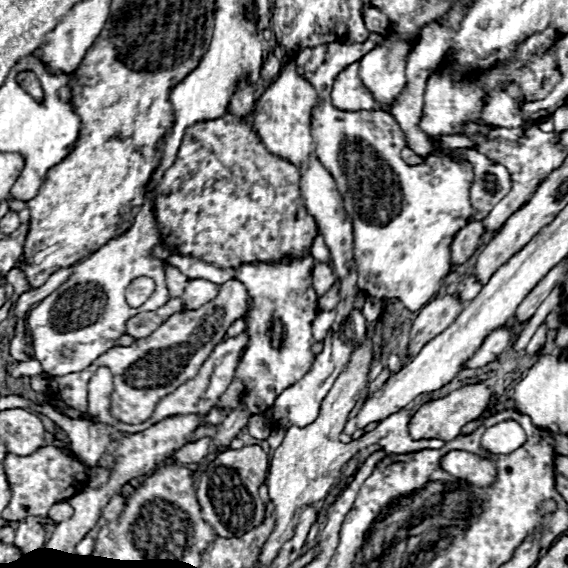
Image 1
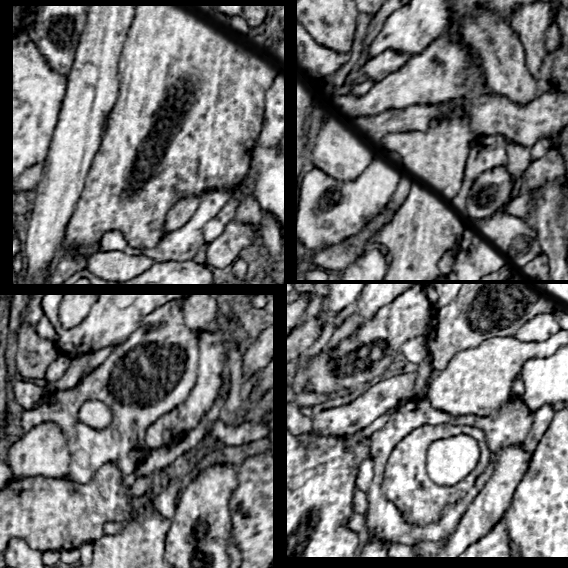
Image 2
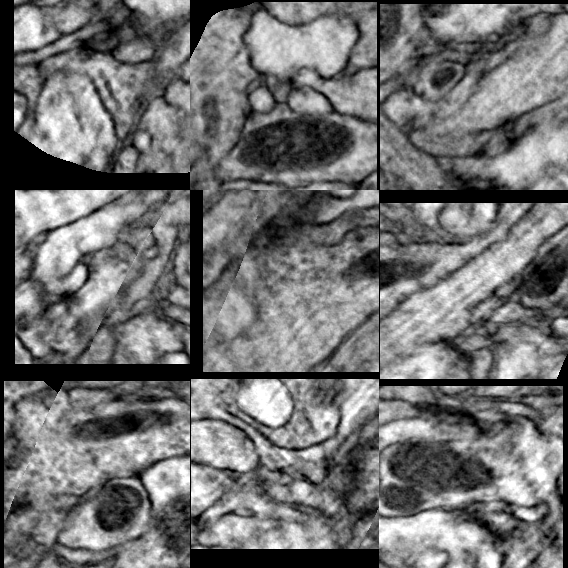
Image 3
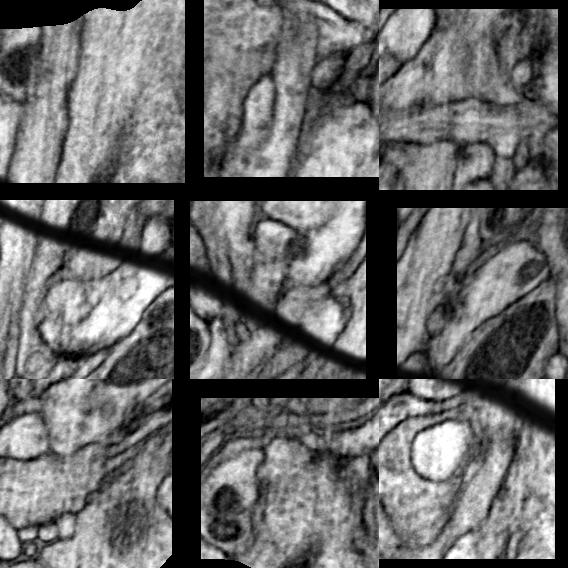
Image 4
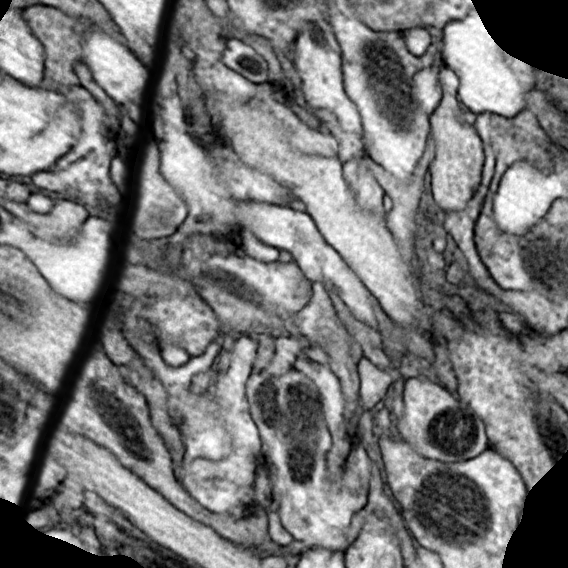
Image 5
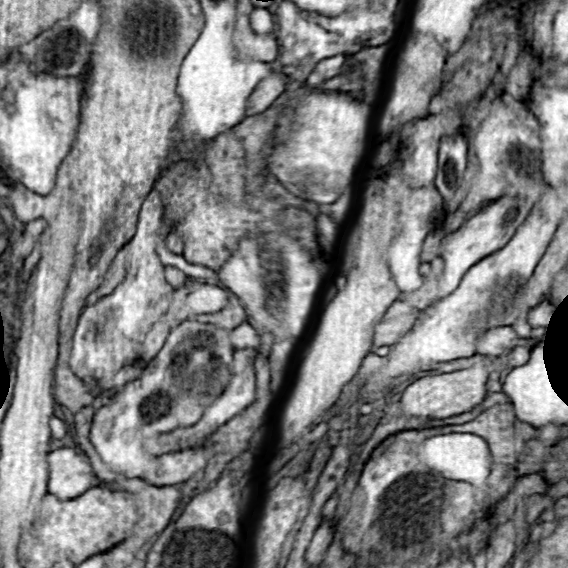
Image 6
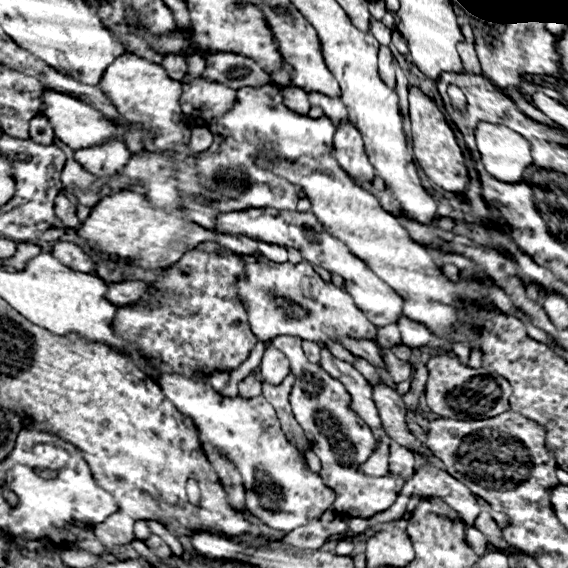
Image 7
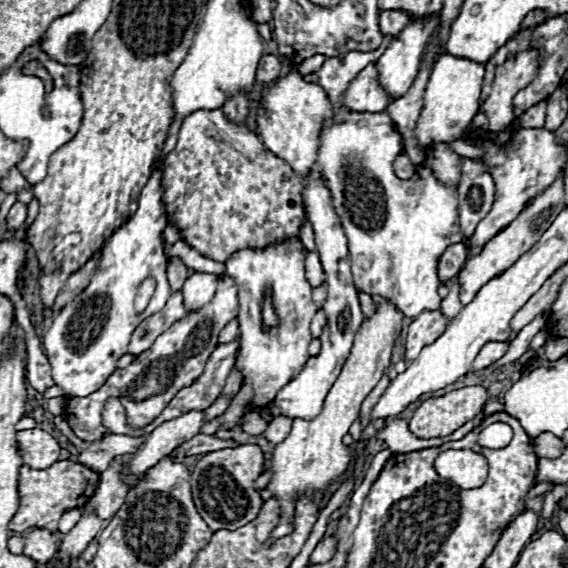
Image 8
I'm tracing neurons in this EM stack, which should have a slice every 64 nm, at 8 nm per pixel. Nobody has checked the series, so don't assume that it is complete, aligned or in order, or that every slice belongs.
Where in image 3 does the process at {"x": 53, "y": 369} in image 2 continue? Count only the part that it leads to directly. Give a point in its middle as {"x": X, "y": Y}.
{"x": 498, "y": 522}

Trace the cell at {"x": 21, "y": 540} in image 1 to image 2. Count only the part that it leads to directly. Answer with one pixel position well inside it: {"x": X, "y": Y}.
{"x": 19, "y": 556}

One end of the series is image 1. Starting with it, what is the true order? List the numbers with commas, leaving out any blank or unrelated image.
1, 8, 7, 6, 5, 3, 4, 2

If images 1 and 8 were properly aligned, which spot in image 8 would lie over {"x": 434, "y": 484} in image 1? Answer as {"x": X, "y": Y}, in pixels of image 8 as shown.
{"x": 433, "y": 484}

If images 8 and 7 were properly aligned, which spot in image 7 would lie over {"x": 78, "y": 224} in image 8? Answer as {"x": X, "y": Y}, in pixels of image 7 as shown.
{"x": 181, "y": 482}

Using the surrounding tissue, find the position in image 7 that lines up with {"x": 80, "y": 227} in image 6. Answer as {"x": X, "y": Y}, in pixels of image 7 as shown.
{"x": 162, "y": 487}

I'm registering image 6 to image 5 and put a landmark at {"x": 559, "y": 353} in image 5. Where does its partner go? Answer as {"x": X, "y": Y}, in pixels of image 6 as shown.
{"x": 327, "y": 563}

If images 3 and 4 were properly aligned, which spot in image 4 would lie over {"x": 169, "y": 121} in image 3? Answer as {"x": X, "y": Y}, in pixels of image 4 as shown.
{"x": 252, "y": 30}

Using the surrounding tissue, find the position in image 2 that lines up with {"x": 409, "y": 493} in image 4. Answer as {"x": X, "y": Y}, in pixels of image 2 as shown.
{"x": 422, "y": 498}

